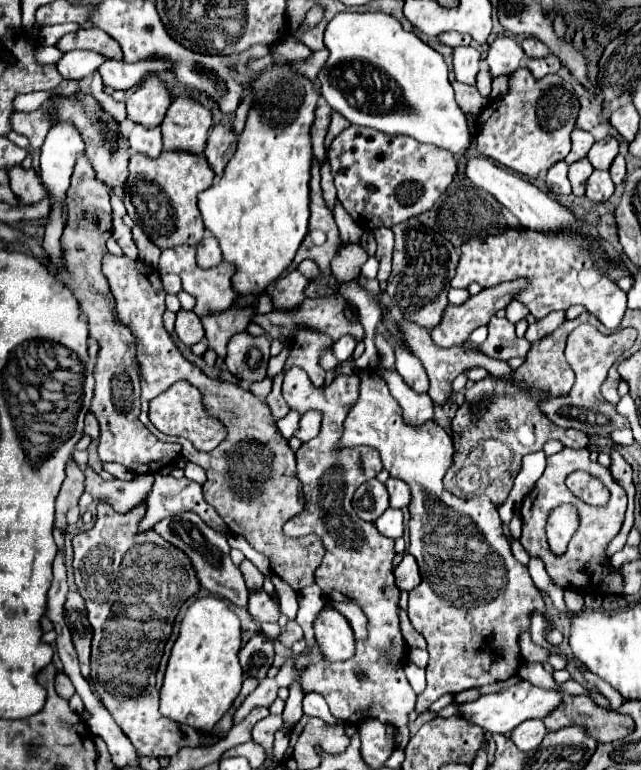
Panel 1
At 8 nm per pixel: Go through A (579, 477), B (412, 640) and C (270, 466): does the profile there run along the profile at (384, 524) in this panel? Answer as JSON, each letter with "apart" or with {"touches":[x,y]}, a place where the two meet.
{"A":"apart","B":"apart","C":"apart"}

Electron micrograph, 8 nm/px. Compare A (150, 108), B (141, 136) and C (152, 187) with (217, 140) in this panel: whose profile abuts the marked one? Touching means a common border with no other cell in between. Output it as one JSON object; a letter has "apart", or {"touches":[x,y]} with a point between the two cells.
{"A":"apart","B":"apart","C":{"touches":[209,163]}}

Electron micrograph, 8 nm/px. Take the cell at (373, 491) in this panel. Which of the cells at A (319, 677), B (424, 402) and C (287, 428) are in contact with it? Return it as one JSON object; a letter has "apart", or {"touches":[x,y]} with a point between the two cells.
{"A":{"touches":[352,505]},"B":"apart","C":"apart"}

